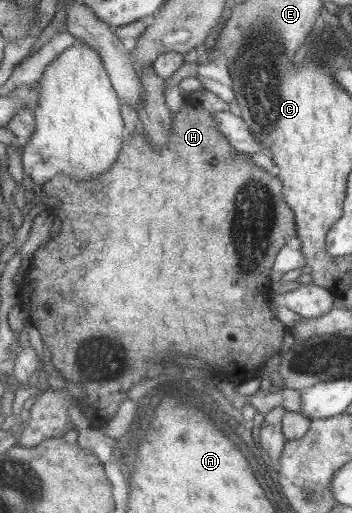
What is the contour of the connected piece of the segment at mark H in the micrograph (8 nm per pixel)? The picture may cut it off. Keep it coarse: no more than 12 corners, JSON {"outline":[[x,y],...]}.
{"outline":[[186,98],[58,175],[19,302],[101,429],[147,370],[255,377],[296,236]]}

